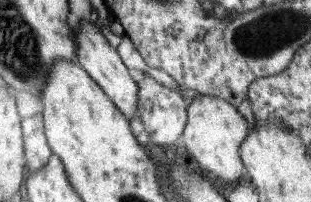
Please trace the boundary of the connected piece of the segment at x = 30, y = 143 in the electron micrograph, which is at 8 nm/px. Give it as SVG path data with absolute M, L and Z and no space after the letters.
M35 114L31 118L22 120L22 136L27 171L39 170L53 155L44 133L42 114Z

